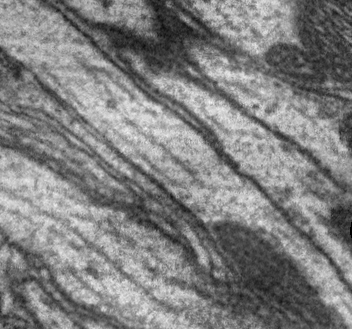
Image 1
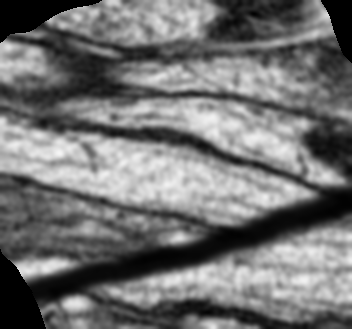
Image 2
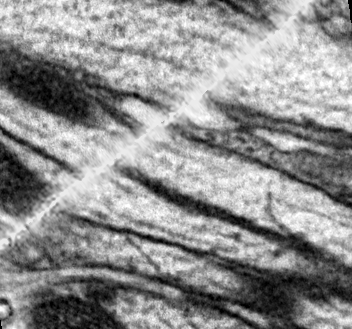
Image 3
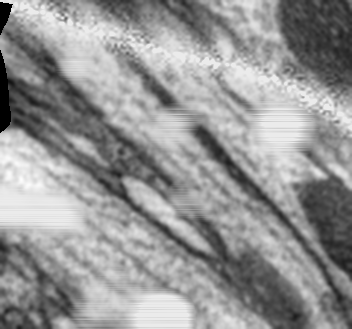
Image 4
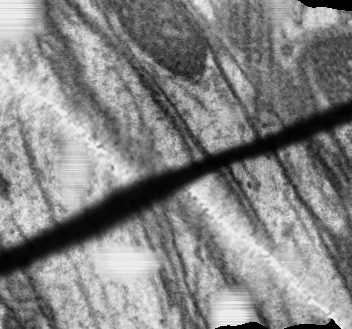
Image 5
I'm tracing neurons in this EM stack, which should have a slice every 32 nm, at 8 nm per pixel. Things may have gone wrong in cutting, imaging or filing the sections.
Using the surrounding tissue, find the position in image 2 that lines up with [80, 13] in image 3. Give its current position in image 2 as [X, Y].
[282, 269]

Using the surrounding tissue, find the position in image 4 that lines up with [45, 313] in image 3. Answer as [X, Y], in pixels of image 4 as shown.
[351, 74]

